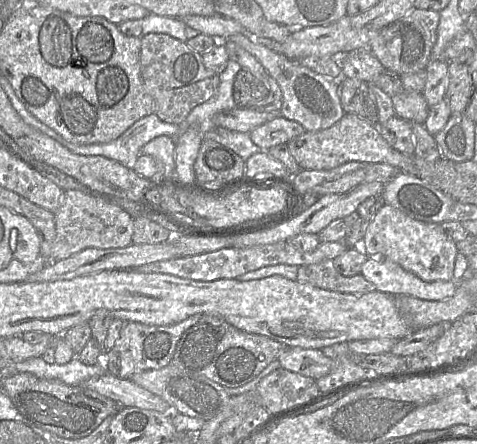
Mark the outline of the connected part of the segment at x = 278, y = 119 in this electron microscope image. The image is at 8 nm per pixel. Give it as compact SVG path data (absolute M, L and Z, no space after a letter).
M280 114L250 132L253 143L262 150L279 144L287 144L302 135L305 129L297 122L288 120Z

